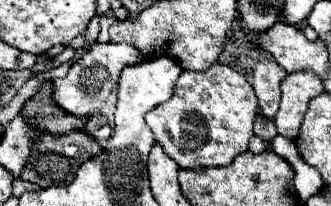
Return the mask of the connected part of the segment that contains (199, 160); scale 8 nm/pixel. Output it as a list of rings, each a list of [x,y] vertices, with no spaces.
[[[213,64],[207,70],[185,70],[175,86],[173,96],[147,112],[147,126],[155,134],[155,142],[181,168],[213,168],[229,166],[235,156],[243,154],[253,134],[253,118],[257,100],[253,86],[245,76],[225,64]]]

